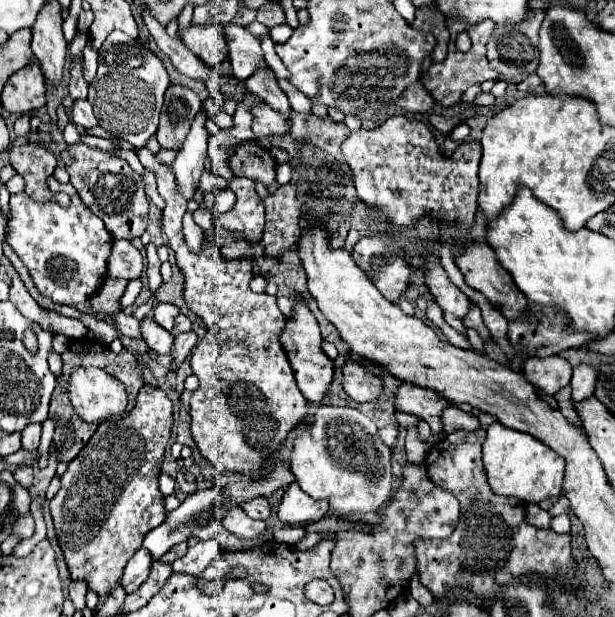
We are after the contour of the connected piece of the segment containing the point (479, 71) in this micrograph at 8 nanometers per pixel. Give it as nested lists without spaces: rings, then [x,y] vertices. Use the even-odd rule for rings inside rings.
[[[448,19],[448,29],[450,29],[450,43],[448,43],[448,55],[442,63],[432,63],[428,67],[426,73],[422,73],[422,83],[424,87],[432,93],[432,97],[442,103],[442,105],[454,105],[462,99],[464,91],[468,87],[472,87],[474,83],[484,83],[488,79],[498,79],[498,73],[494,69],[490,69],[488,61],[486,61],[486,43],[492,37],[494,31],[494,23],[492,21],[482,21],[482,25],[462,25],[460,21],[450,21]],[[460,31],[468,31],[470,39],[472,39],[472,47],[466,53],[456,51],[454,47],[454,39]]]

